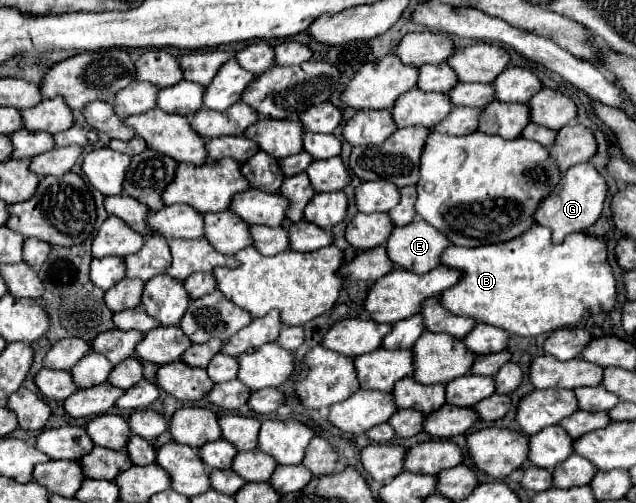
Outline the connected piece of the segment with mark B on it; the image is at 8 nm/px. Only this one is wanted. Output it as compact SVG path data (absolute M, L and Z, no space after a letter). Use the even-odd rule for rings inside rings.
M532 226L528 232L500 244L488 244L478 248L448 246L440 256L440 264L462 272L460 282L442 292L440 304L456 316L502 328L512 336L530 338L548 334L558 328L574 326L592 314L612 310L616 304L616 280L614 270L608 264L606 244L602 242L602 238L592 238L584 232L566 236L562 244L552 244L548 228Z

